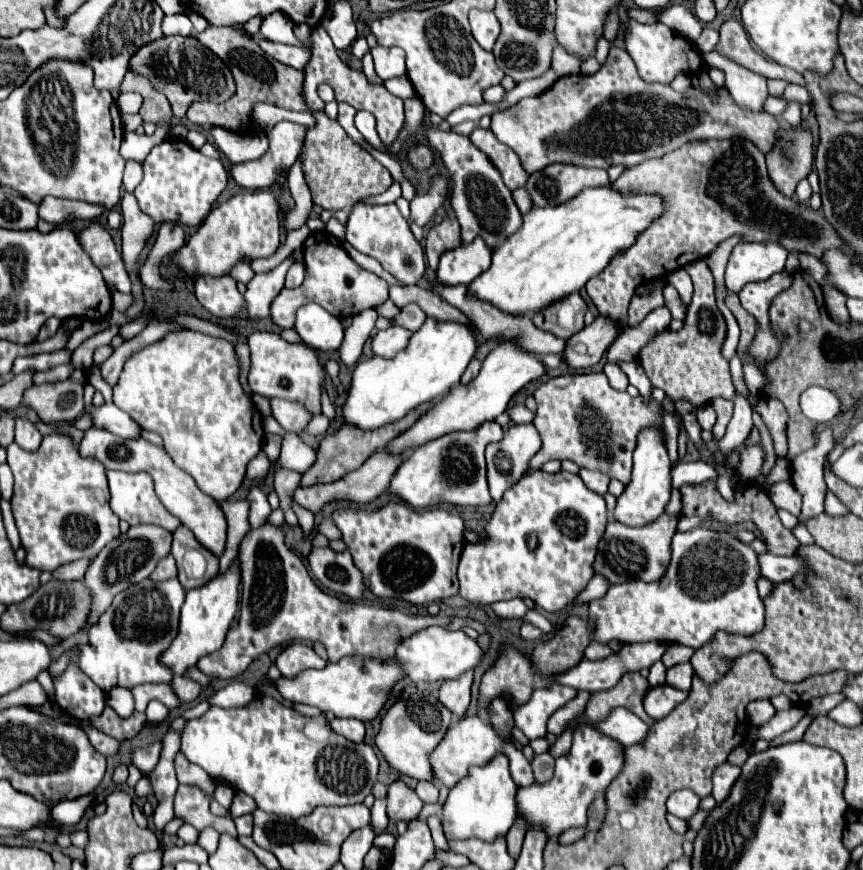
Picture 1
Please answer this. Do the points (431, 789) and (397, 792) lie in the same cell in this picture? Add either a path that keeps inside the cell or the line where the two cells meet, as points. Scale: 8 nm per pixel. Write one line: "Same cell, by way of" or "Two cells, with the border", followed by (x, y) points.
Two cells, with the border (414, 789), (415, 792), (418, 794), (418, 797), (420, 797), (420, 799), (425, 804)

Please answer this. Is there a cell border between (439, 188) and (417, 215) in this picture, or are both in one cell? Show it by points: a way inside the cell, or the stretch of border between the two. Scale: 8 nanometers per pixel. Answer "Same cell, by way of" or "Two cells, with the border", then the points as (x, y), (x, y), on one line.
Same cell, by way of (434, 194)

